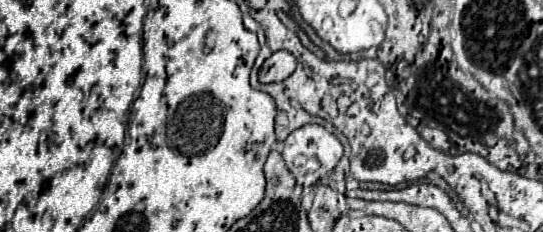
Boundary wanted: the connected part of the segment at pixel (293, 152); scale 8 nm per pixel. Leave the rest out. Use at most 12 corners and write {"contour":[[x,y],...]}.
{"contour":[[323,125],[285,139],[285,165],[305,187],[339,163],[343,145]]}

